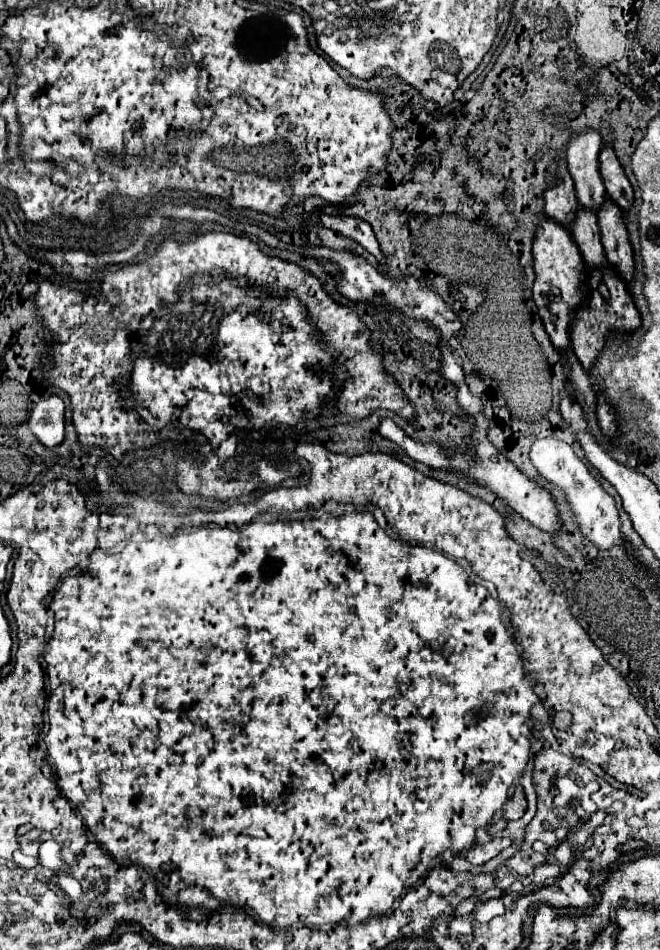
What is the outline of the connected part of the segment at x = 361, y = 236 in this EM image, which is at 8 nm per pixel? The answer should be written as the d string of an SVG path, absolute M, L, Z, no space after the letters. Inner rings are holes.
M321 214L321 222L325 228L331 228L339 234L343 234L345 238L351 238L353 242L361 244L369 254L373 254L377 258L377 262L383 266L385 264L385 256L381 254L379 246L377 246L377 238L371 230L371 226L359 218L351 218L351 216L327 216Z

